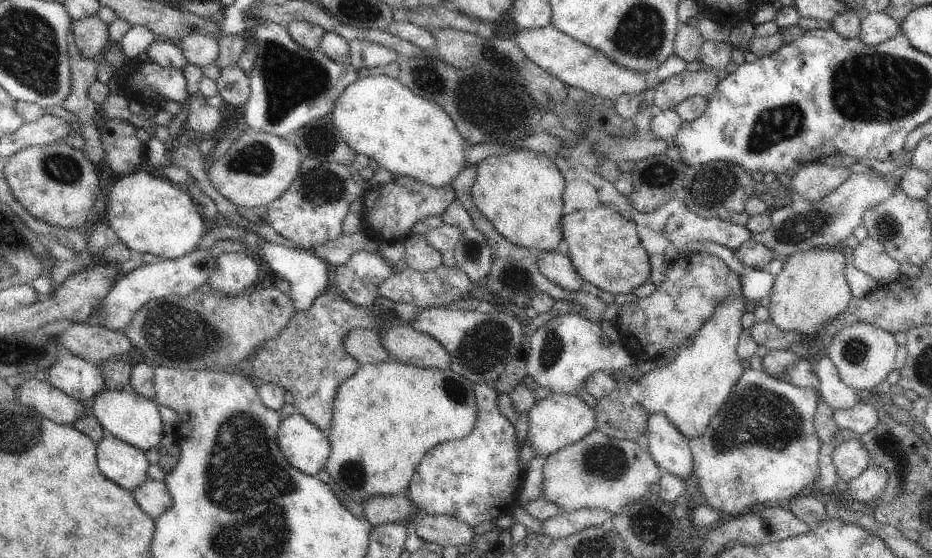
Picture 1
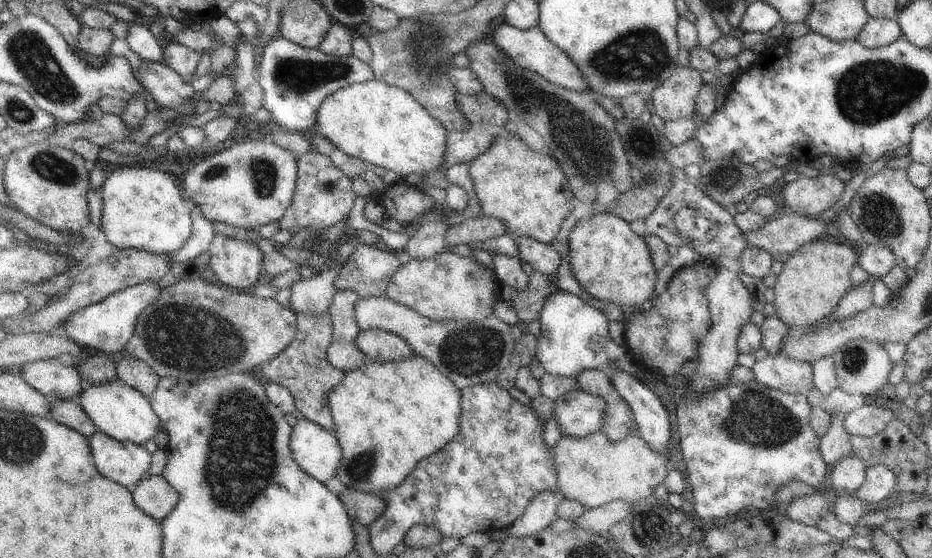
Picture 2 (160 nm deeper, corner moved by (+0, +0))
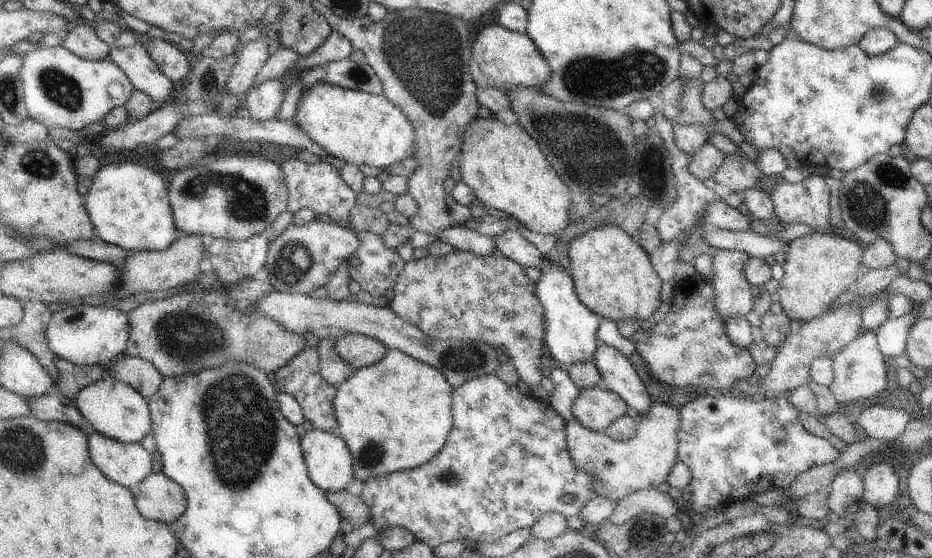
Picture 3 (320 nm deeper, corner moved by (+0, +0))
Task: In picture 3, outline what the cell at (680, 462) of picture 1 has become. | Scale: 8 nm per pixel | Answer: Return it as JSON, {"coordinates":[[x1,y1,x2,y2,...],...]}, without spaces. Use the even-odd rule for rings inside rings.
{"coordinates":[[599,341,592,362,600,371,603,386,618,393,637,418,649,411,652,402,646,386,626,355]]}

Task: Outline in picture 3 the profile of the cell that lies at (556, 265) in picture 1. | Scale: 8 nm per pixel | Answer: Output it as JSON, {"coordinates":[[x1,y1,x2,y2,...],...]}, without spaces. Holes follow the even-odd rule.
{"coordinates":[[518,231,503,232,492,240,506,258,521,264,522,267,535,266,538,268,540,261,544,258,544,249,536,247,533,241,530,242]]}

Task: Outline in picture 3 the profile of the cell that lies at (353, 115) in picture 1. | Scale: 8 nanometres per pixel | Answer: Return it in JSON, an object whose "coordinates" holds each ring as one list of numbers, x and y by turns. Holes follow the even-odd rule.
{"coordinates":[[325,82,314,83,300,95,294,120,331,156,340,158,346,163,353,163,367,172,380,172,383,168,391,167,394,163,412,157,415,151,415,129,407,120,407,116,384,94,373,95]]}

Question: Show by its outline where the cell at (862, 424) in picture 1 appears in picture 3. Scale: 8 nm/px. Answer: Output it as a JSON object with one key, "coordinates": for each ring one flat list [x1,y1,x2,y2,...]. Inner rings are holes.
{"coordinates":[[881,402,866,410,854,412,852,418,858,419,858,423,865,430,864,433,869,437,889,443,896,441,906,430,906,424,910,422,912,415,894,404,886,406]]}

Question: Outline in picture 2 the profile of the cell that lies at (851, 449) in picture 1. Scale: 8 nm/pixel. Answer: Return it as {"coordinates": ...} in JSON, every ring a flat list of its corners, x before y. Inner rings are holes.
{"coordinates":[[854,454,842,457,830,470,829,477,837,497,854,495,865,481,866,462]]}

